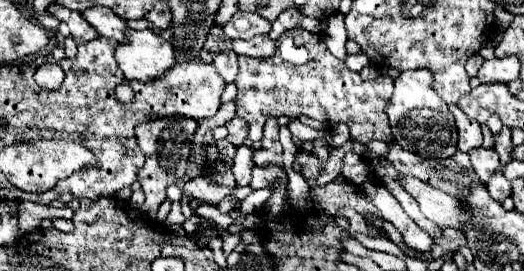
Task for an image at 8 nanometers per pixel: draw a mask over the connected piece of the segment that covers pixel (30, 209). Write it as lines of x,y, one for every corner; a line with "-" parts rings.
19,202
18,203
18,222
21,226
21,232
33,232
40,227
41,220
47,218
71,219
74,212
67,207
55,208
45,206
35,202

